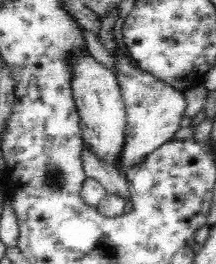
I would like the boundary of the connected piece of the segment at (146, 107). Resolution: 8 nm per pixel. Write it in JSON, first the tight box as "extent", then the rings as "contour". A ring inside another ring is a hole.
{"extent":[112,32,185,176],"contour":[[[115,32],[113,36],[118,49],[117,53],[112,55],[115,74],[126,106],[126,133],[117,168],[119,173],[126,176],[126,172],[131,167],[143,162],[151,152],[155,152],[163,144],[172,141],[172,136],[179,130],[179,123],[184,117],[185,98],[183,93],[158,80],[155,76],[133,67],[130,58],[119,47],[119,37],[115,36]]]}

